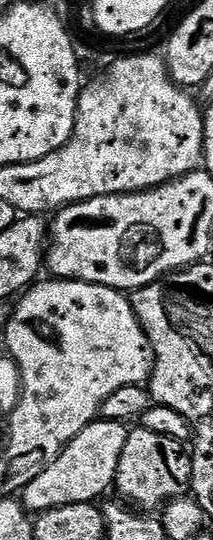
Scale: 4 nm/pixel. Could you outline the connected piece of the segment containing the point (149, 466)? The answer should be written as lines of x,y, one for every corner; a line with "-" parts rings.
140,425
129,432
127,444
120,454
113,486
118,489
131,508
142,513
154,513
189,492
192,481
192,455
181,439
164,437
164,433
152,433

